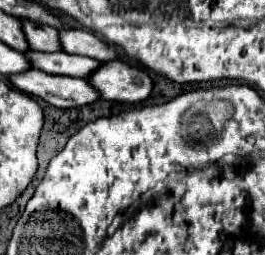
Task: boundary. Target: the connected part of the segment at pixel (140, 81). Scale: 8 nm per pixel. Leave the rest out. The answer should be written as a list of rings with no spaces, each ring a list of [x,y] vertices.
[[[115,59],[101,63],[101,67],[95,69],[91,77],[87,77],[87,83],[95,87],[101,99],[123,103],[145,101],[153,87],[151,77],[143,69]]]

